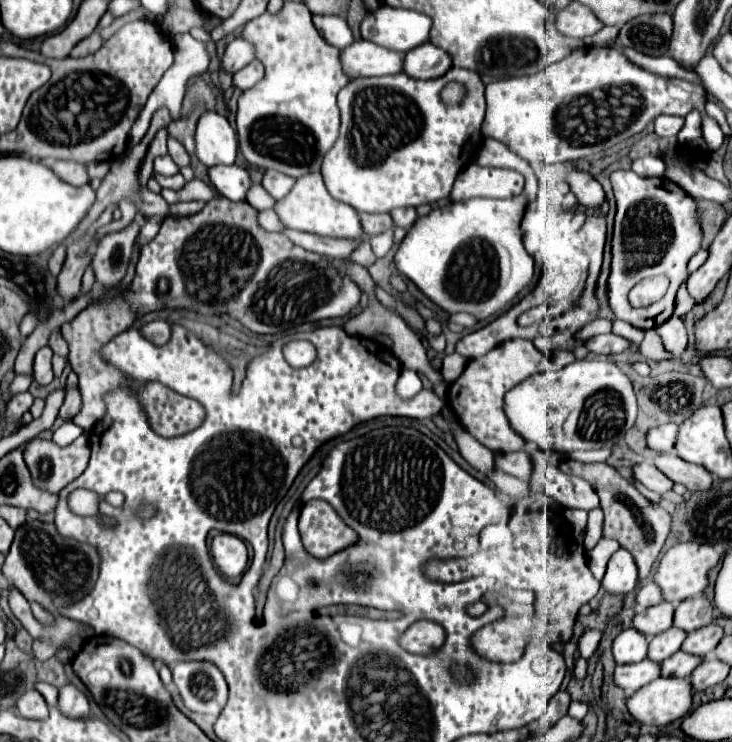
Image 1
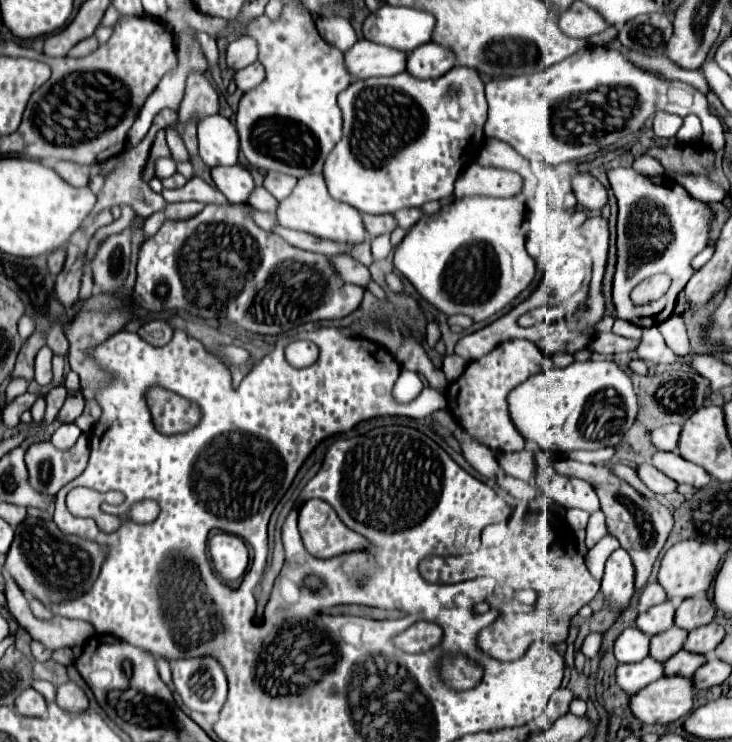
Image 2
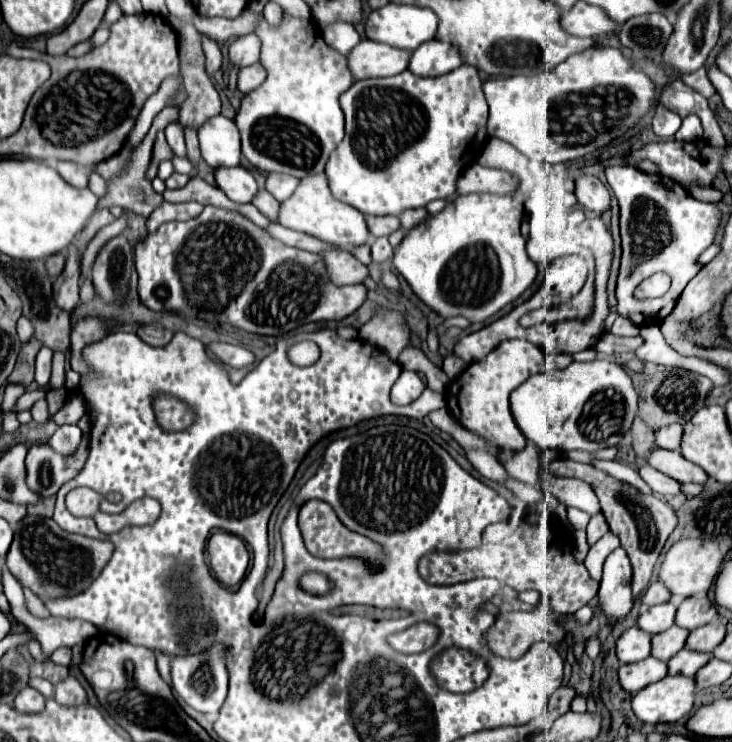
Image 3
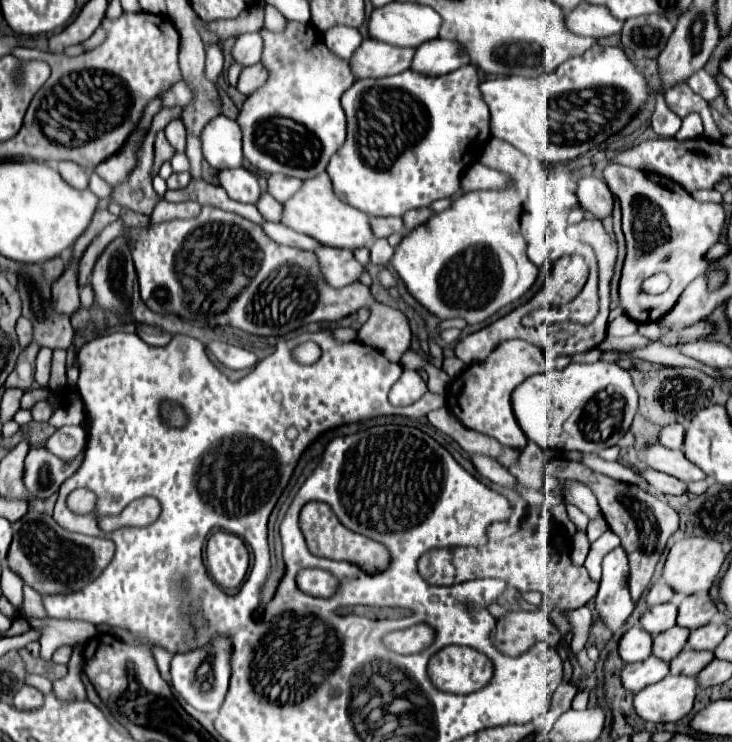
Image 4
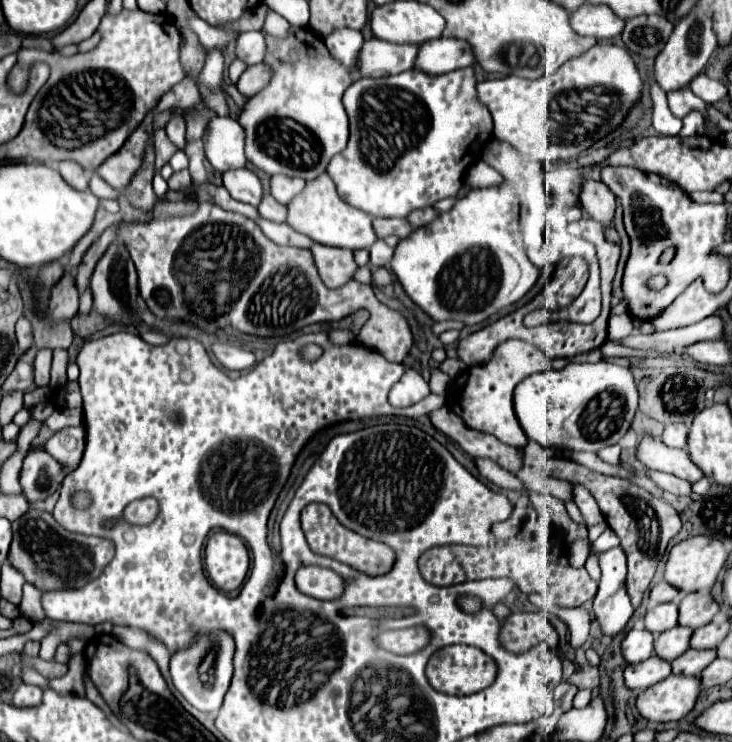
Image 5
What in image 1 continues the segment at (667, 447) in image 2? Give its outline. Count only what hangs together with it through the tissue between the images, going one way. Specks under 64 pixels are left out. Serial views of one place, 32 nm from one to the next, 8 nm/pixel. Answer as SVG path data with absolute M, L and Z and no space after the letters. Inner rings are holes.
M664 424L658 428L652 428L648 432L648 446L656 452L670 452L674 450L678 436L678 424Z

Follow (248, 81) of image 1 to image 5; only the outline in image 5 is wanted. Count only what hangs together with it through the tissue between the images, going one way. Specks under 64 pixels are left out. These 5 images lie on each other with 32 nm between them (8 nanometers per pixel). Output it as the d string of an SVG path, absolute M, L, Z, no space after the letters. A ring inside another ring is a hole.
M258 64L258 66L248 66L248 70L240 76L236 88L244 94L244 96L256 96L256 92L260 92L264 86L268 86L272 78L272 68L268 64Z

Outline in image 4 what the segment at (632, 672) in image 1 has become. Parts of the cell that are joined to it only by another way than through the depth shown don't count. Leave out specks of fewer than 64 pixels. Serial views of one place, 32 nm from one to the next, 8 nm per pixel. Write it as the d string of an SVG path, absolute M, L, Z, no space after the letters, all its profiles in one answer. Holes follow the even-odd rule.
M650 656L636 664L626 664L622 670L622 684L630 692L640 692L650 684L656 684L658 680L666 678L670 674L670 664L664 660L658 660L656 656Z

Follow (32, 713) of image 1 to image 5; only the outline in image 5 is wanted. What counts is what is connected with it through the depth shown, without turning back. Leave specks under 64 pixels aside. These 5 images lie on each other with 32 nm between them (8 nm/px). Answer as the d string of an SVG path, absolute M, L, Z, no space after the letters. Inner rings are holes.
M20 684L14 692L14 704L18 708L26 708L26 706L36 706L42 700L42 688L38 686L30 686L30 684Z

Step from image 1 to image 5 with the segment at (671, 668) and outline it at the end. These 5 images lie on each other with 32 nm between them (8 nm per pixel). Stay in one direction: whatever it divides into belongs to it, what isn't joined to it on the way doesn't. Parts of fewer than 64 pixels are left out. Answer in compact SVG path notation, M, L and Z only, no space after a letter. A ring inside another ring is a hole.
M690 648L678 660L672 662L672 672L698 676L714 658L716 658L716 650L692 650Z

